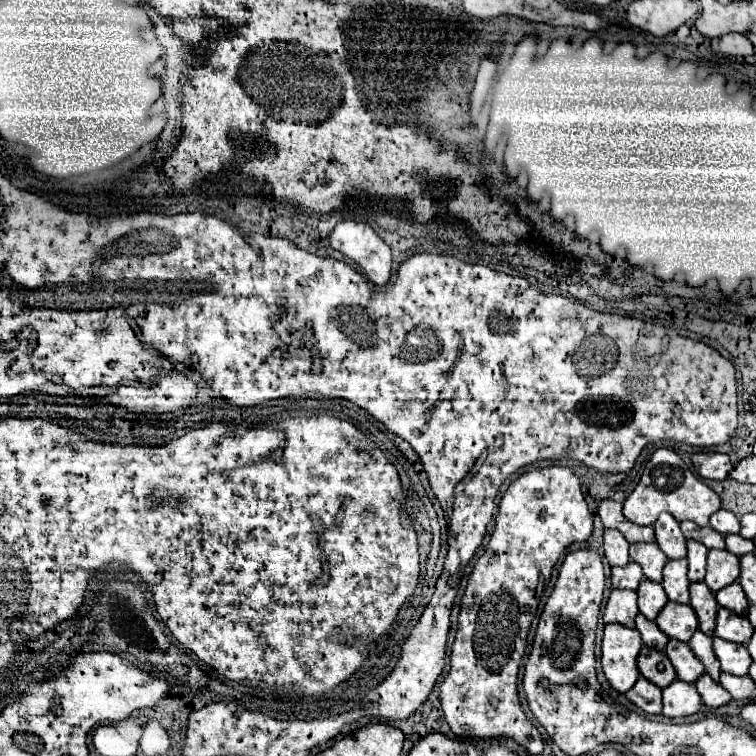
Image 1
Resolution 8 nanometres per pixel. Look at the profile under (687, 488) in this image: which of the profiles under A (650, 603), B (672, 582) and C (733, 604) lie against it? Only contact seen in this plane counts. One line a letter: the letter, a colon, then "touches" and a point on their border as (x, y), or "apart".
A: apart
B: apart
C: apart

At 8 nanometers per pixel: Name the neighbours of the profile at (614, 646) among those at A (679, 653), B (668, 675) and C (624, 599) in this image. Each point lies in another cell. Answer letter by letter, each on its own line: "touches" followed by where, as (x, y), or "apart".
A: apart
B: touches (636, 661)
C: touches (620, 624)

